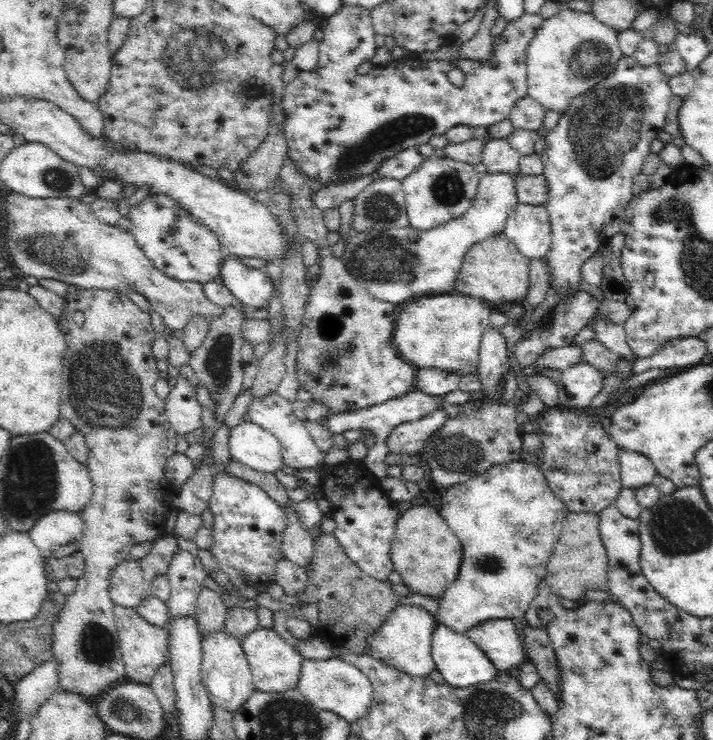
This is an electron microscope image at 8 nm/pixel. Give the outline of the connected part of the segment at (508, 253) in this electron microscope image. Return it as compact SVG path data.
M496 234L472 245L466 252L455 286L457 294L478 297L485 300L486 304L495 306L495 310L502 311L510 304L523 304L529 284L530 259L526 258L513 242L506 239L504 234Z

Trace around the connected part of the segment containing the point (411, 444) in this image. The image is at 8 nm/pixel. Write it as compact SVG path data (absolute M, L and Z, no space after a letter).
M443 410L432 412L430 416L417 421L406 421L397 428L391 429L388 438L388 448L390 452L397 455L416 455L426 448L426 442L430 436L434 434L448 419L447 414Z

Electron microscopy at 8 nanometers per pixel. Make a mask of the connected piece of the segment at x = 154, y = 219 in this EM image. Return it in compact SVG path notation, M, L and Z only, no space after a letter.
M170 195L147 196L140 203L130 205L127 216L132 223L128 232L134 237L138 248L160 272L172 280L204 285L220 277L222 262L226 260L220 241L210 228L199 224L194 215L174 202Z

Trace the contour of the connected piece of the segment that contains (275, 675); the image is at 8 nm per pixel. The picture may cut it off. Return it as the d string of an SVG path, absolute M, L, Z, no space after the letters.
M258 627L241 638L240 643L252 671L256 691L282 692L295 688L303 658L274 629Z

